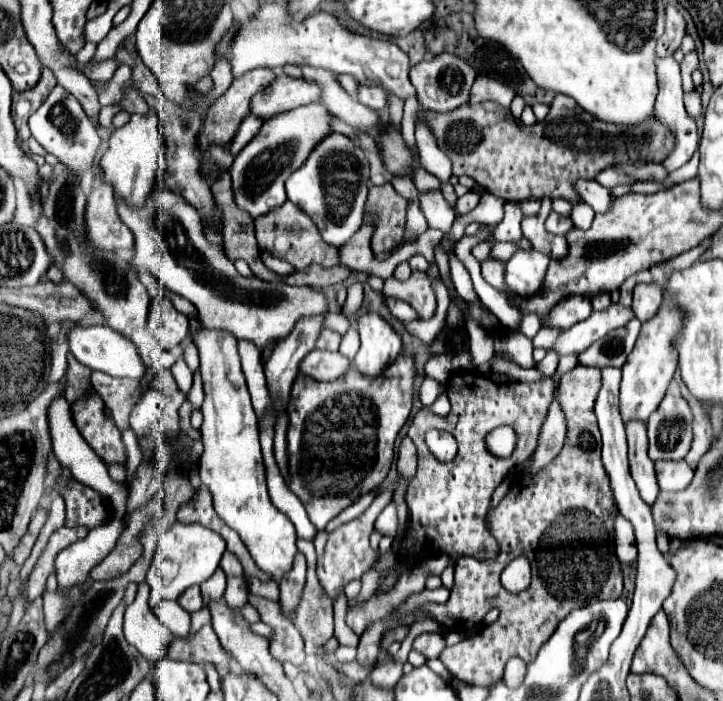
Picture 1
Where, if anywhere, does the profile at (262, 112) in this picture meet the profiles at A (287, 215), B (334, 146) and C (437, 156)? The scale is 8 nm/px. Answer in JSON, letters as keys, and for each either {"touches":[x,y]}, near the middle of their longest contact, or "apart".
{"A":"apart","B":"apart","C":"apart"}

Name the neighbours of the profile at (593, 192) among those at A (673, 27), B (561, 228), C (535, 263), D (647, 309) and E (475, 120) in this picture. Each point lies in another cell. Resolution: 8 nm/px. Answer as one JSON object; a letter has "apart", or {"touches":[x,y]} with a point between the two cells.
{"A":"apart","B":"apart","C":"apart","D":"apart","E":{"touches":[577,191]}}

